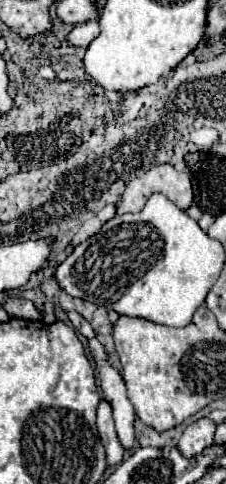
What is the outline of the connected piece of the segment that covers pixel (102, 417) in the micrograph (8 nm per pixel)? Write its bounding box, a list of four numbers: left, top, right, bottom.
[97,398,123,464]

